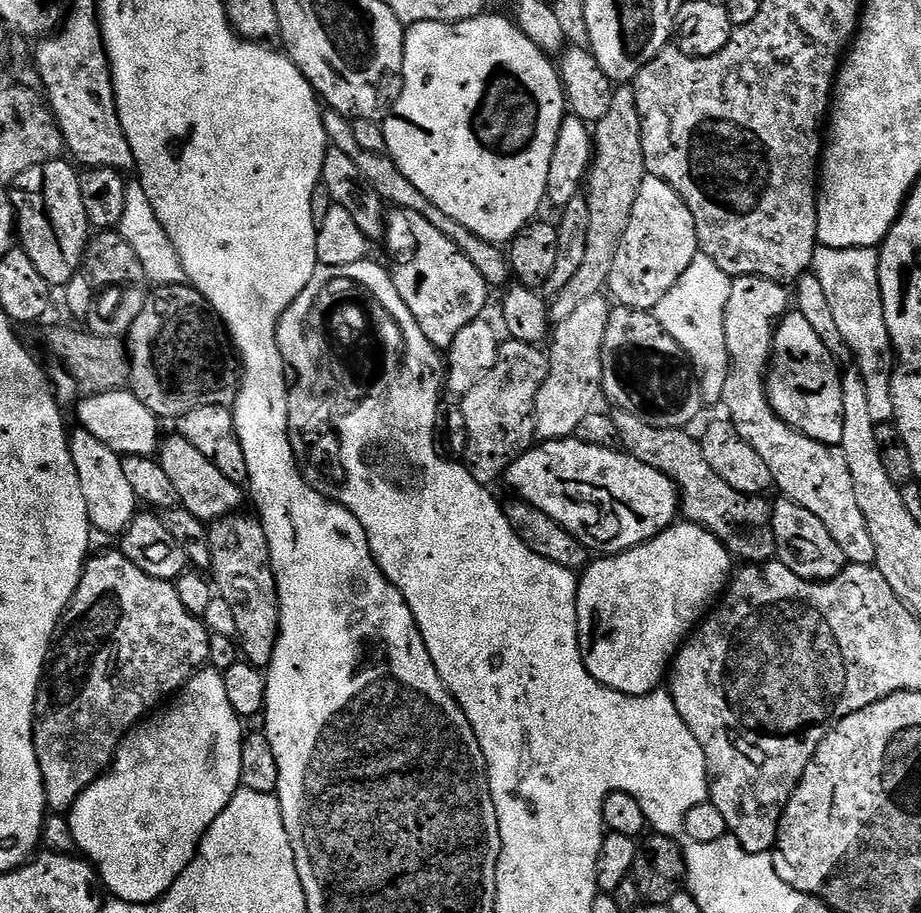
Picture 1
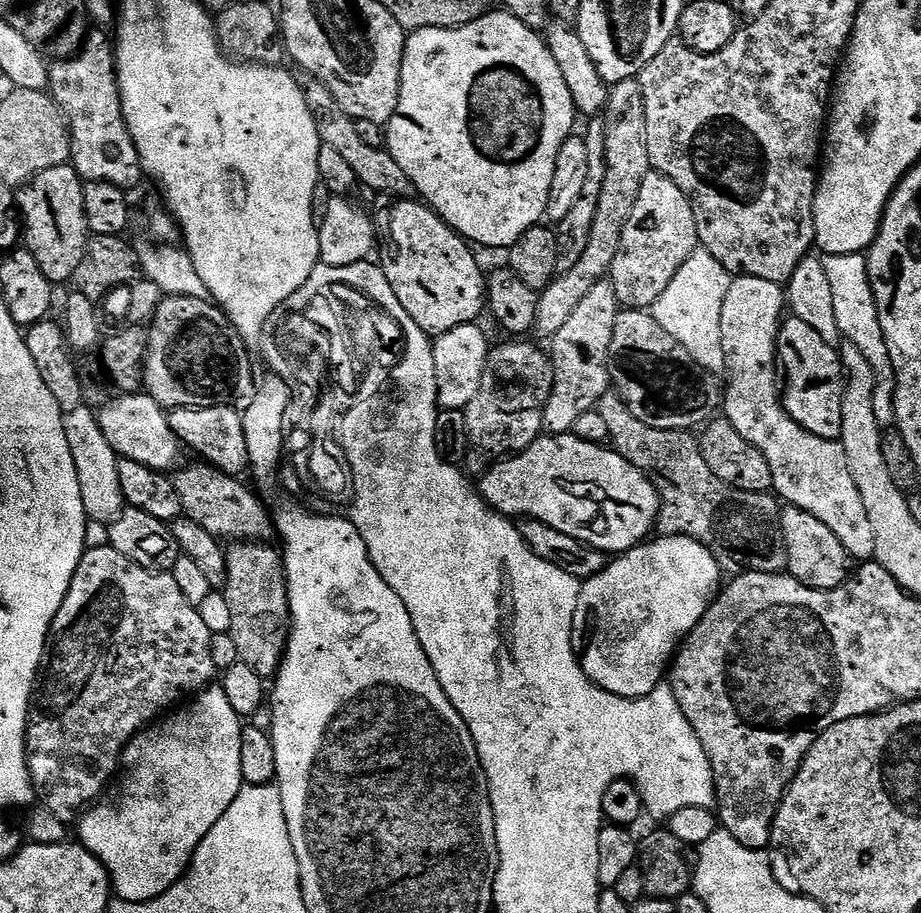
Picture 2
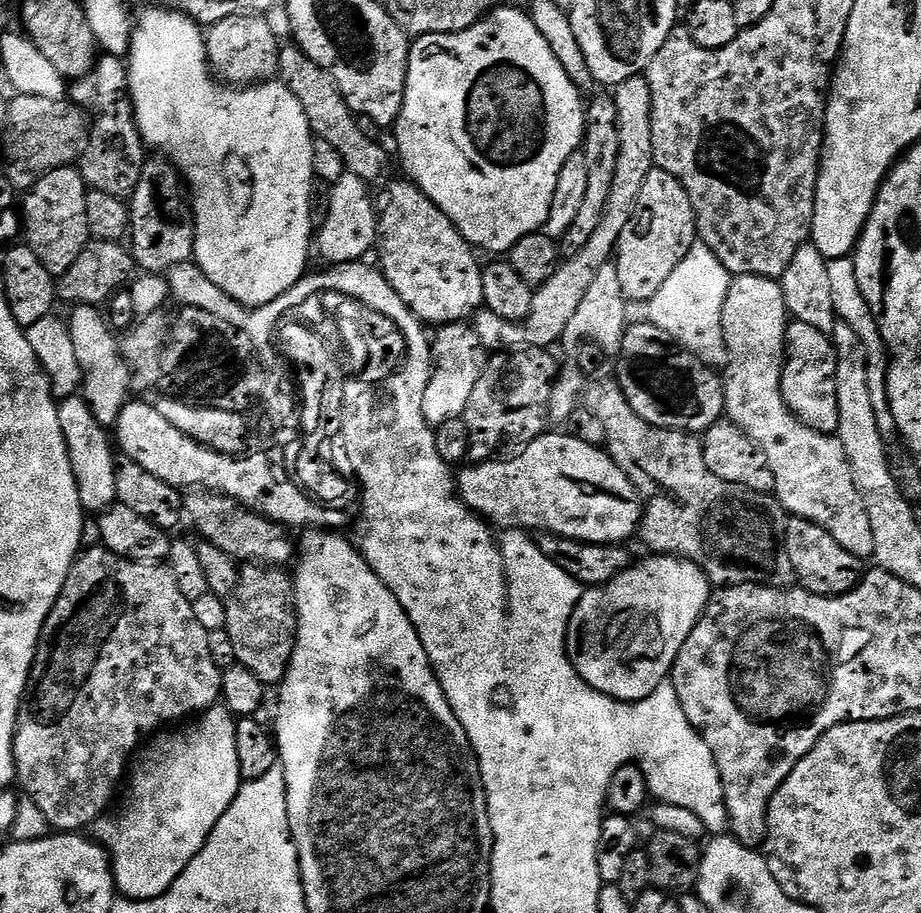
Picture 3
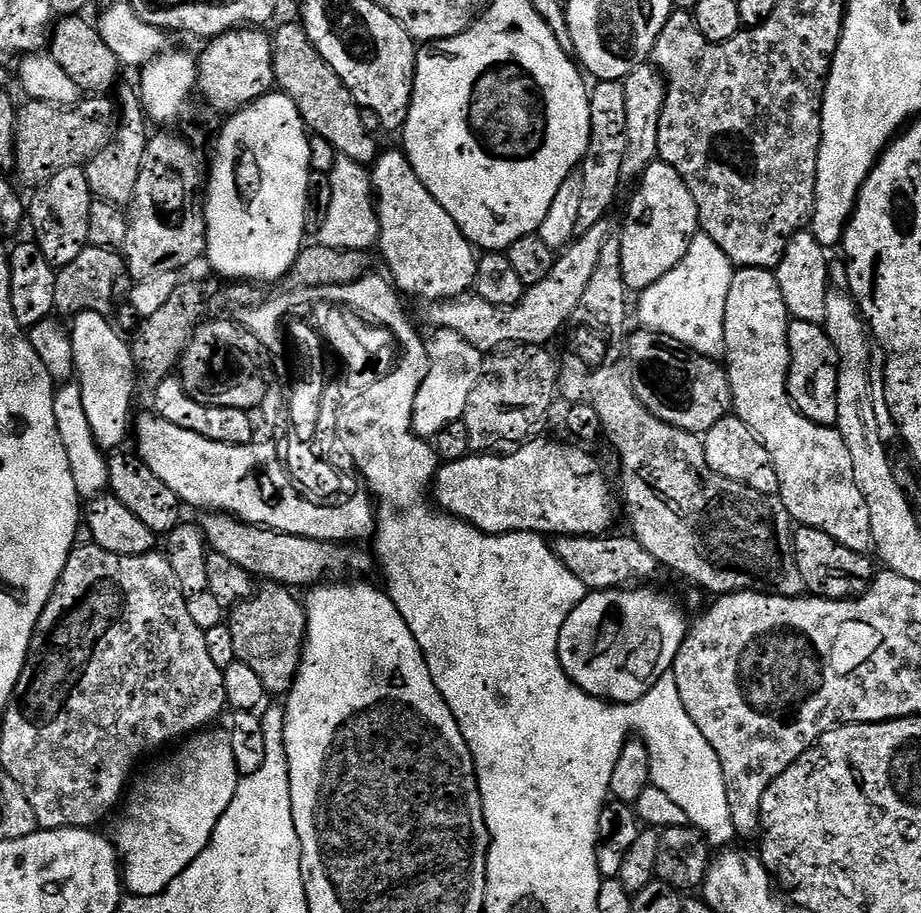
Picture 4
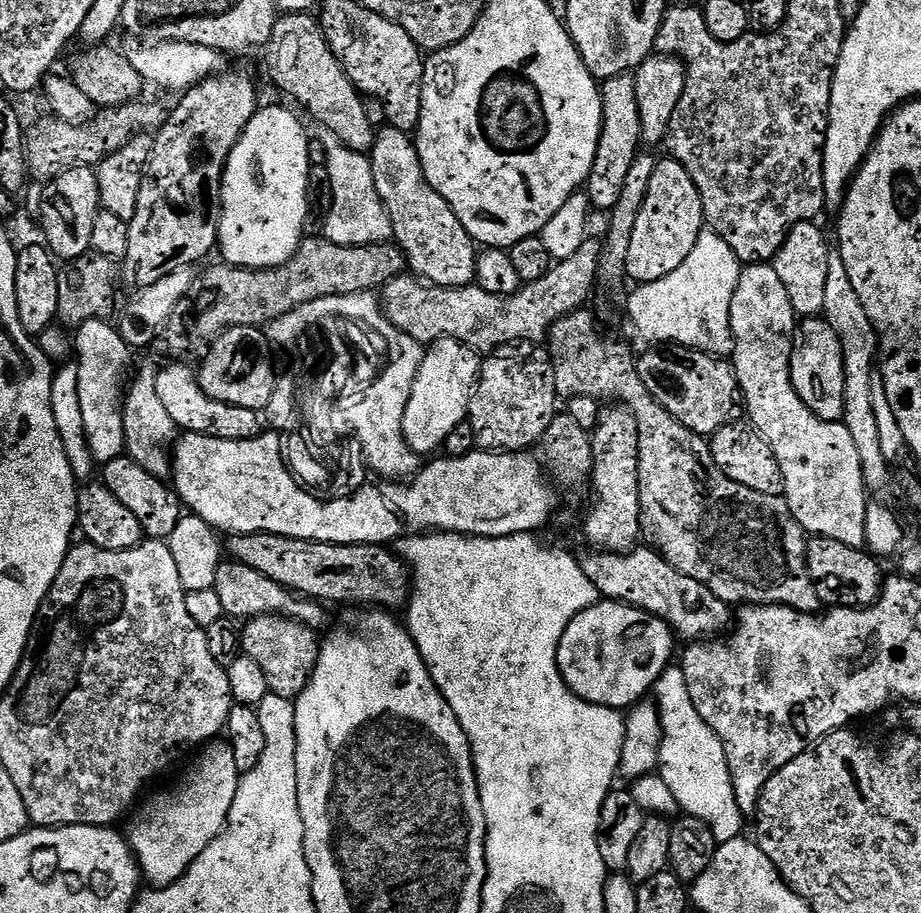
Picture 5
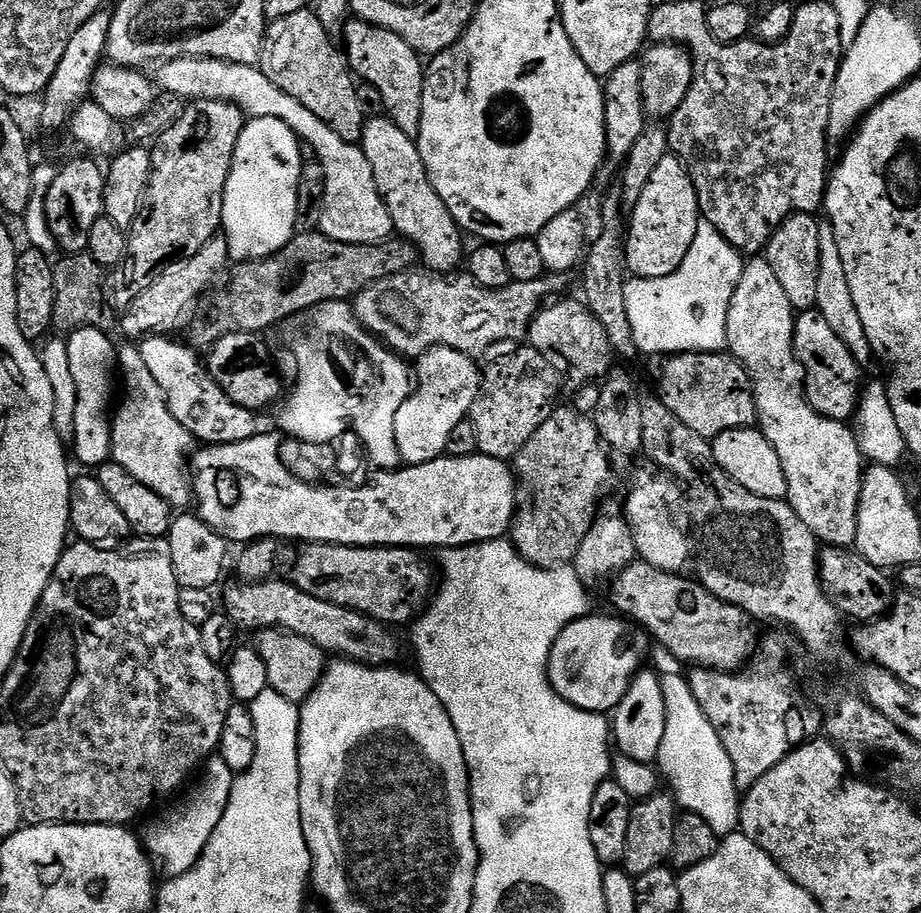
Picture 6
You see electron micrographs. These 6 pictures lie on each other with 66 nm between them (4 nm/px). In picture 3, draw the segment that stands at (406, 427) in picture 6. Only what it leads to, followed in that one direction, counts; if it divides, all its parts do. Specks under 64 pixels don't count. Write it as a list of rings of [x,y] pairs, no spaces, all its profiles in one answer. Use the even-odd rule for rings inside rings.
[[[471,323],[446,324],[431,341],[432,346],[432,380],[426,386],[426,394],[422,404],[422,412],[428,423],[435,426],[455,416],[463,416],[470,402],[470,394],[474,394],[474,386],[478,386],[478,378],[486,363],[486,349],[481,346],[475,327]]]

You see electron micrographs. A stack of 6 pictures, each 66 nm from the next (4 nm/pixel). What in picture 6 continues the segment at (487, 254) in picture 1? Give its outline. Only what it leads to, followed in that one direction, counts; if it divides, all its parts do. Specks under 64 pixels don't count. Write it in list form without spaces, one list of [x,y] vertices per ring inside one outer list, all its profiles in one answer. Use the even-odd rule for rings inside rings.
[[[305,10],[271,21],[264,34],[264,49],[259,69],[290,98],[302,102],[306,110],[322,118],[342,142],[360,144],[364,138],[365,116],[358,103],[358,80],[348,66],[348,57],[339,47],[332,45],[333,37],[322,26],[315,11]]]

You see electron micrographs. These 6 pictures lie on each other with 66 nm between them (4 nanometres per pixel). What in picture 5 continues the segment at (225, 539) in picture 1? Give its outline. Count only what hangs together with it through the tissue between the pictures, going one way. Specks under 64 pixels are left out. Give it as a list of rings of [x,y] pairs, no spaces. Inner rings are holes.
[[[256,616],[247,621],[239,629],[240,650],[258,664],[262,674],[266,674],[266,686],[269,693],[295,701],[297,696],[308,685],[316,658],[320,653],[321,641],[317,629],[299,624],[297,620],[289,620],[283,616]],[[317,636],[317,640],[316,640]]]

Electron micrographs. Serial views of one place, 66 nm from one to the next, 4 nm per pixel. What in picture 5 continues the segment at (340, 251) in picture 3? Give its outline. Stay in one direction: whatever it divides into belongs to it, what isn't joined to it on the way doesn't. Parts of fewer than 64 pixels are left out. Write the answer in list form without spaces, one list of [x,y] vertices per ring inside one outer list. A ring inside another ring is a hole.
[[[321,131],[318,139],[325,147],[325,165],[330,174],[332,191],[332,205],[324,219],[324,239],[342,246],[389,243],[392,240],[392,223],[374,186],[371,159],[365,153],[342,146],[342,142],[338,142],[338,138],[329,132]]]

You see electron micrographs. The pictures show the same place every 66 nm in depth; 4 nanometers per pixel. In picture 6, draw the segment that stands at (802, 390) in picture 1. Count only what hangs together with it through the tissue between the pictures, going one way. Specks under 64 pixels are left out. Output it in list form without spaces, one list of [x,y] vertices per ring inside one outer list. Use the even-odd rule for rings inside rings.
[[[801,311],[796,316],[794,351],[796,361],[804,367],[804,391],[814,411],[831,420],[851,421],[857,415],[858,405],[862,400],[862,366],[856,361],[854,354],[850,354],[846,342],[842,342],[842,338],[838,338],[838,334],[830,330],[830,322],[826,322],[820,312]]]

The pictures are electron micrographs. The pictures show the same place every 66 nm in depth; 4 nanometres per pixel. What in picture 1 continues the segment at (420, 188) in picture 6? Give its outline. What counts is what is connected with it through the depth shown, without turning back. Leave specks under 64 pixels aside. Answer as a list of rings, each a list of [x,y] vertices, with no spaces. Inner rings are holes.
[[[392,208],[387,213],[386,221],[386,243],[388,242],[392,260],[396,263],[390,268],[394,290],[398,290],[402,302],[406,302],[410,314],[414,314],[422,334],[426,334],[426,338],[436,349],[446,350],[454,342],[458,330],[470,326],[470,322],[485,315],[484,307],[488,304],[490,286],[484,281],[482,274],[474,270],[474,262],[470,262],[470,258],[466,258],[466,254],[462,254],[462,250],[458,250],[458,246],[454,246],[454,242],[450,242],[450,238],[442,234],[442,230],[438,230],[438,226],[422,218],[422,214],[405,208]]]

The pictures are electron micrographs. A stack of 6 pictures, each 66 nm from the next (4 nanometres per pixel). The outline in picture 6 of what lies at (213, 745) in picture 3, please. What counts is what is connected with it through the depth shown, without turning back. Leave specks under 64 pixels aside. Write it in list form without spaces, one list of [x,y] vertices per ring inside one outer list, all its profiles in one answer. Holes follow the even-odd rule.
[[[213,755],[203,765],[199,776],[192,797],[184,804],[184,812],[164,812],[157,820],[150,821],[148,829],[142,832],[142,843],[149,857],[168,878],[186,874],[195,866],[206,850],[206,842],[210,842],[210,834],[214,834],[218,822],[222,822],[222,814],[226,814],[226,806],[230,802],[234,774],[222,757]]]

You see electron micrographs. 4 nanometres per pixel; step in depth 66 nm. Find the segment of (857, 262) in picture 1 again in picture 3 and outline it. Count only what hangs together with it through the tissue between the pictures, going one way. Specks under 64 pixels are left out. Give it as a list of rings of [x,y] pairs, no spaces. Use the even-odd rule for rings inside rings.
[[[845,258],[842,260],[829,260],[828,266],[831,281],[831,297],[837,317],[839,317],[844,324],[850,326],[854,330],[854,334],[858,334],[858,338],[862,338],[862,346],[868,355],[870,386],[872,387],[872,397],[874,398],[876,417],[878,418],[878,430],[886,438],[895,437],[897,430],[896,423],[894,422],[894,414],[888,408],[888,377],[886,373],[890,364],[886,359],[884,339],[878,330],[876,315],[870,310],[866,298],[862,298],[862,289],[858,286],[855,259]]]

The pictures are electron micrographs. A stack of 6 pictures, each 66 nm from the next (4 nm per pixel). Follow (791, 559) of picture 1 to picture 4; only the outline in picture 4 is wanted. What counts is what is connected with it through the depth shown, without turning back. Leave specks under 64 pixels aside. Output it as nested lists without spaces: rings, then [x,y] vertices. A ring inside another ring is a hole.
[[[817,528],[795,529],[792,545],[796,551],[798,570],[804,579],[805,589],[813,596],[821,596],[823,600],[855,600],[872,585],[874,567],[863,552],[855,552],[842,546],[830,534]]]

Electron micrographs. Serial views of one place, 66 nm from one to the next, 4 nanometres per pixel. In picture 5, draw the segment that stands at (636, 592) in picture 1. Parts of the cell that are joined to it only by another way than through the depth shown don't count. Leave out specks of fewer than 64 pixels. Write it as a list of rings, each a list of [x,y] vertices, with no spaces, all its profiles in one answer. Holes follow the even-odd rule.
[[[601,598],[582,610],[566,626],[558,646],[558,670],[568,689],[578,698],[591,704],[601,704],[604,708],[628,710],[641,703],[647,692],[649,695],[655,689],[664,669],[673,663],[672,640],[674,633],[665,620],[620,600]]]

